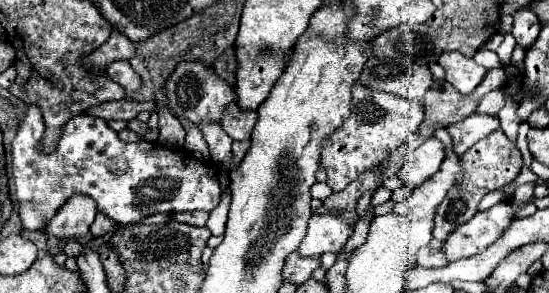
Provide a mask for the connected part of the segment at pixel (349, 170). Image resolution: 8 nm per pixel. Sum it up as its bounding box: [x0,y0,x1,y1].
[320,82,424,192]

